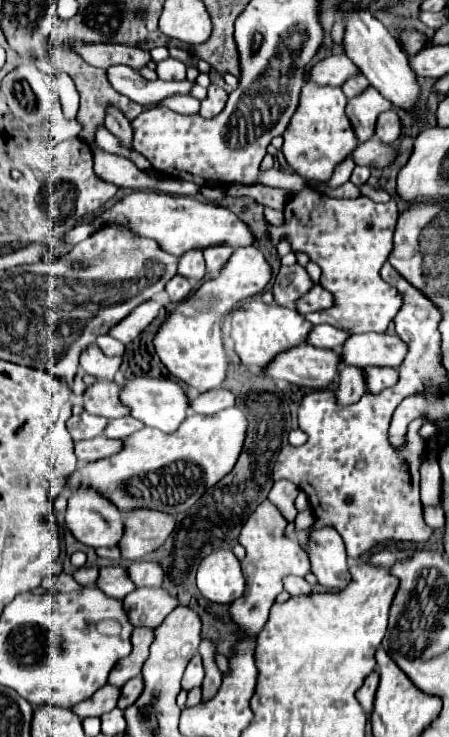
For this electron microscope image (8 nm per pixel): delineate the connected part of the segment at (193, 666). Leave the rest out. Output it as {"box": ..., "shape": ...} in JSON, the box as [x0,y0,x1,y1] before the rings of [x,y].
{"box":[183,654,203,690],"shape":[[[195,654],[193,660],[189,662],[187,670],[185,670],[185,676],[183,676],[183,688],[185,690],[191,690],[195,686],[201,686],[203,682],[203,664],[201,664],[201,656]]]}

